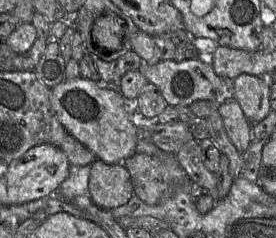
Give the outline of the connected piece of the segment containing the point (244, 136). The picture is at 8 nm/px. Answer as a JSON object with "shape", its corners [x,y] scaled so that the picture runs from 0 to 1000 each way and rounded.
{"shape":[[[848,412],[801,433],[793,471],[830,584],[866,643],[888,647],[913,588],[913,521]]]}

